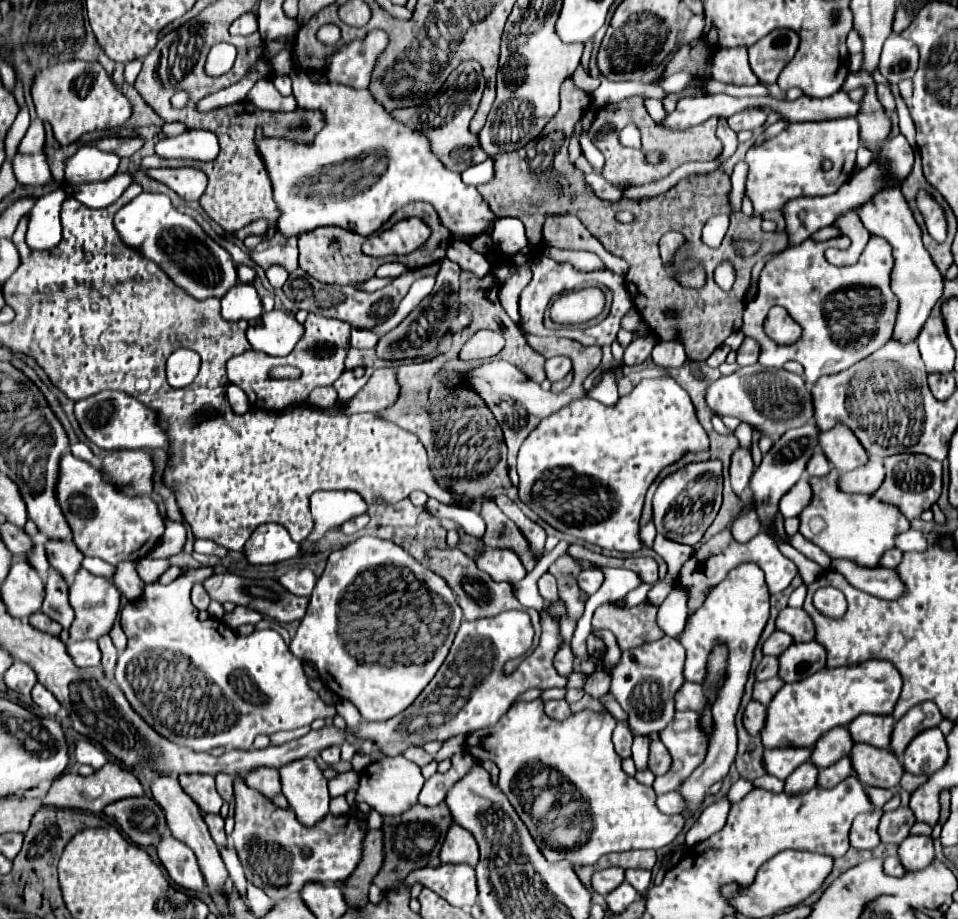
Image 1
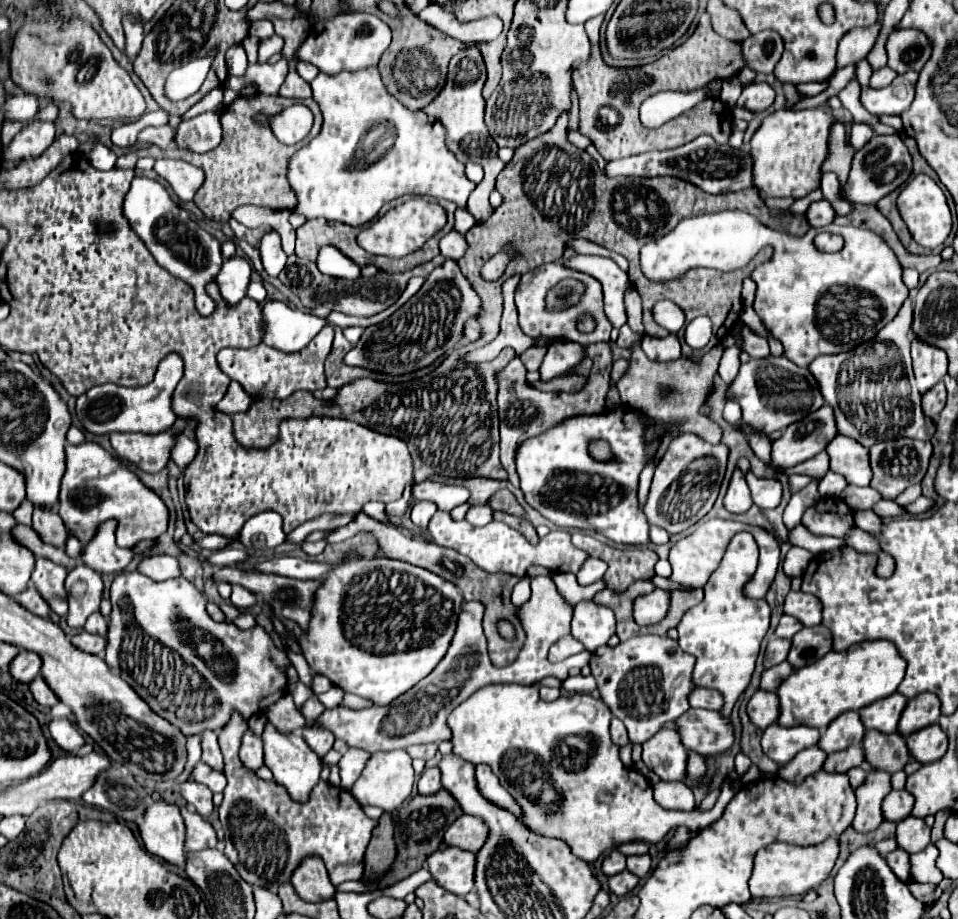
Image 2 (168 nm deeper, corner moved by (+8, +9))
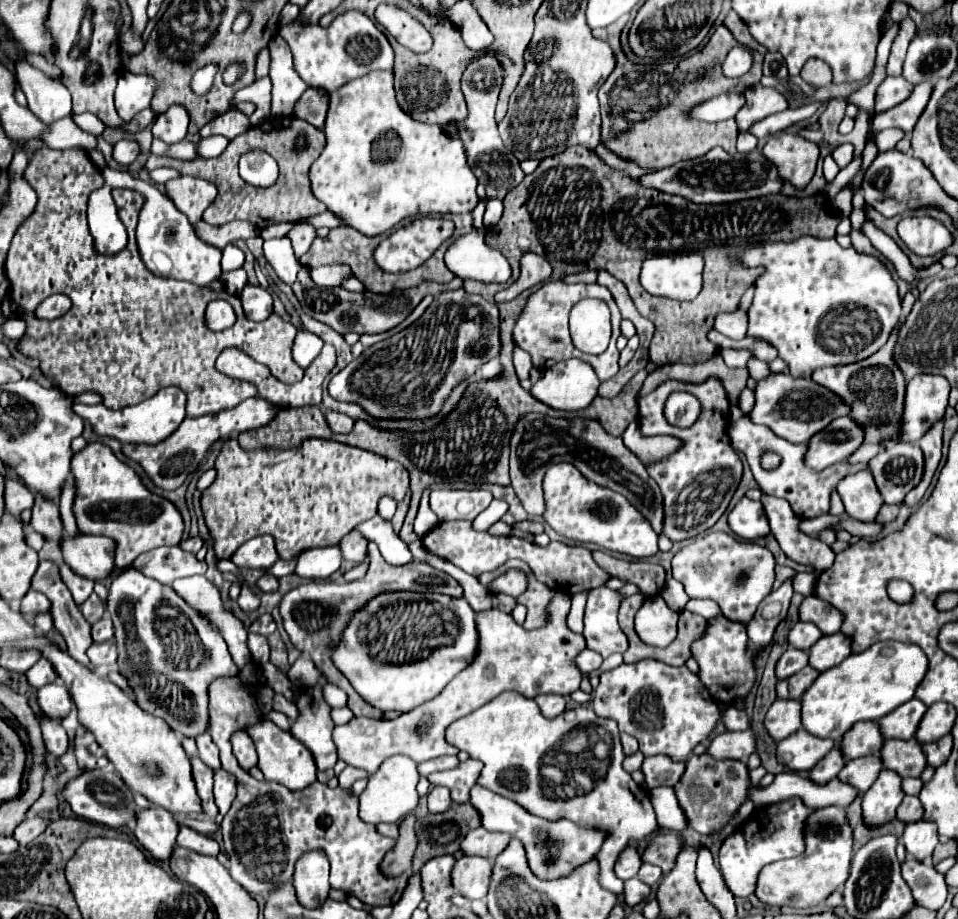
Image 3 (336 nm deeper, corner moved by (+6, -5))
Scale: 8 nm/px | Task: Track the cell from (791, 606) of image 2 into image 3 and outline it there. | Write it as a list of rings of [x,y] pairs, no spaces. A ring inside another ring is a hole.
[[[812,595],[812,597],[806,597],[800,607],[800,621],[812,621],[814,625],[820,627],[820,631],[824,635],[830,635],[830,633],[840,631],[842,615],[840,615],[840,611],[836,611],[836,607],[832,607],[830,603],[824,603],[824,599],[816,599]]]

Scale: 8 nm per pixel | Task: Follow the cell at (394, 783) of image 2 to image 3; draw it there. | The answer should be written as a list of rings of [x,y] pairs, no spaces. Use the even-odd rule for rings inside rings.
[[[396,755],[386,759],[380,765],[380,769],[374,775],[370,775],[368,787],[360,795],[360,819],[372,825],[402,821],[408,813],[412,813],[412,809],[418,803],[418,793],[416,793],[418,779],[420,773],[416,769],[416,761],[408,759],[406,755]]]

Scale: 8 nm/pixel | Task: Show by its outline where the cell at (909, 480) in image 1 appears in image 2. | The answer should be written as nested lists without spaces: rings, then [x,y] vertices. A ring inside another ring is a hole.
[[[894,439],[894,441],[882,441],[870,447],[870,465],[872,465],[872,481],[870,487],[876,489],[882,499],[896,499],[904,489],[910,485],[922,483],[928,461],[932,455],[932,443],[930,441],[914,441],[914,439]]]

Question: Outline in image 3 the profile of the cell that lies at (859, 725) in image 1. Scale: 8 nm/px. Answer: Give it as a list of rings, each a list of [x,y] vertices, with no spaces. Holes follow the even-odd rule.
[[[910,699],[908,703],[900,705],[896,711],[878,721],[882,735],[886,739],[912,739],[926,709],[928,707],[920,699]]]

